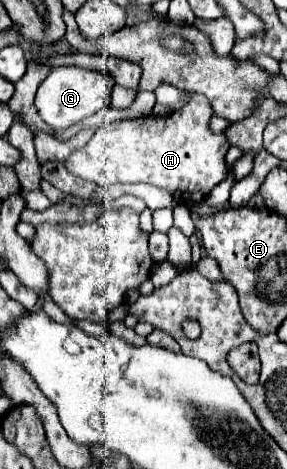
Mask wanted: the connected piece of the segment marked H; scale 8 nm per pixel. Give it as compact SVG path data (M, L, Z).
M193 95L181 111L175 111L167 117L149 115L135 121L115 121L101 125L85 147L71 153L71 157L65 161L65 167L69 173L93 181L99 187L107 187L113 183L149 183L175 195L179 203L199 203L213 191L215 185L223 181L223 175L227 175L225 153L229 149L229 141L225 135L215 135L209 129L207 123L211 121L211 117L213 109L207 97Z

